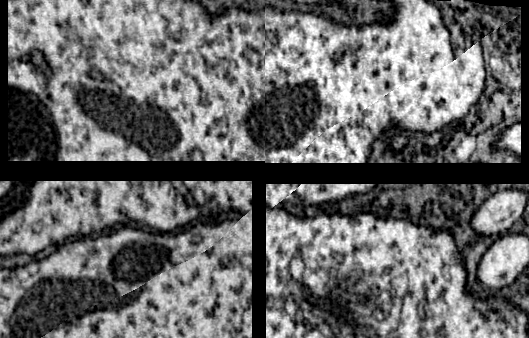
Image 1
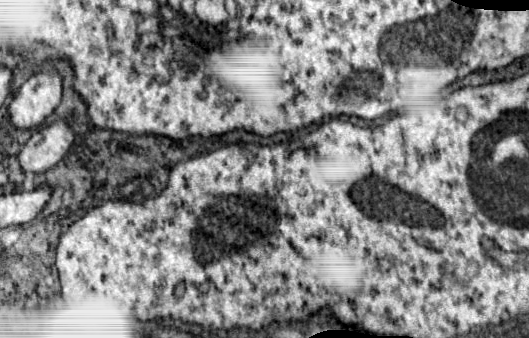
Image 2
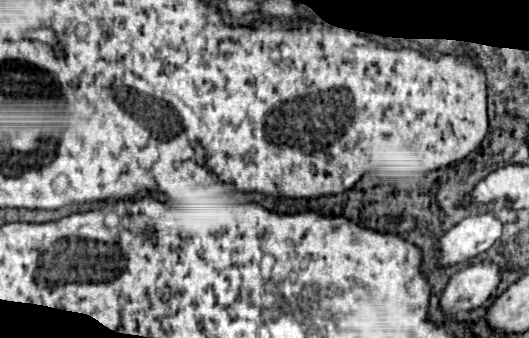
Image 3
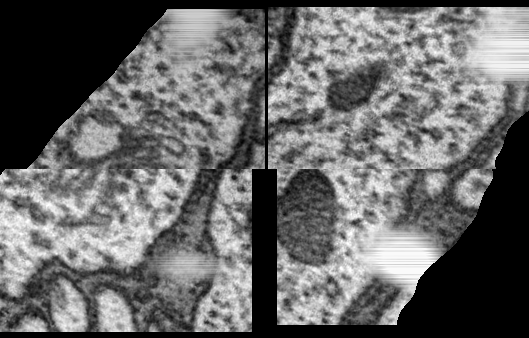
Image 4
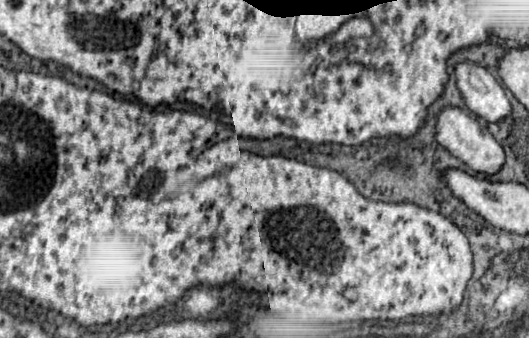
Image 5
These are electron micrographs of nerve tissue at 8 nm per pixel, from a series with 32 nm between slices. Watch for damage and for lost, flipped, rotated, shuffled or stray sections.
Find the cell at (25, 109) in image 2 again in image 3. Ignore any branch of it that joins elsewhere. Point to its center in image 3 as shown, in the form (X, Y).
(466, 289)

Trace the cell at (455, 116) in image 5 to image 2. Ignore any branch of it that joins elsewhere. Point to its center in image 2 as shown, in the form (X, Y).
(47, 146)

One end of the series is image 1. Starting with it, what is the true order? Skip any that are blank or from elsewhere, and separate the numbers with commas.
1, 2, 3, 4, 5

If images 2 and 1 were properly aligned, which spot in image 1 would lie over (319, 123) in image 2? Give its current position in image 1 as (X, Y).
(180, 229)

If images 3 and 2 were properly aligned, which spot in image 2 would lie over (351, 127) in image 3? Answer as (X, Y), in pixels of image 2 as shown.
(188, 228)

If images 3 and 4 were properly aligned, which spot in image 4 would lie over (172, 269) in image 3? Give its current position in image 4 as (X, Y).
(201, 56)

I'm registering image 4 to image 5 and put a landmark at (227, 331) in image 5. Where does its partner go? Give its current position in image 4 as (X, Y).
(442, 216)

